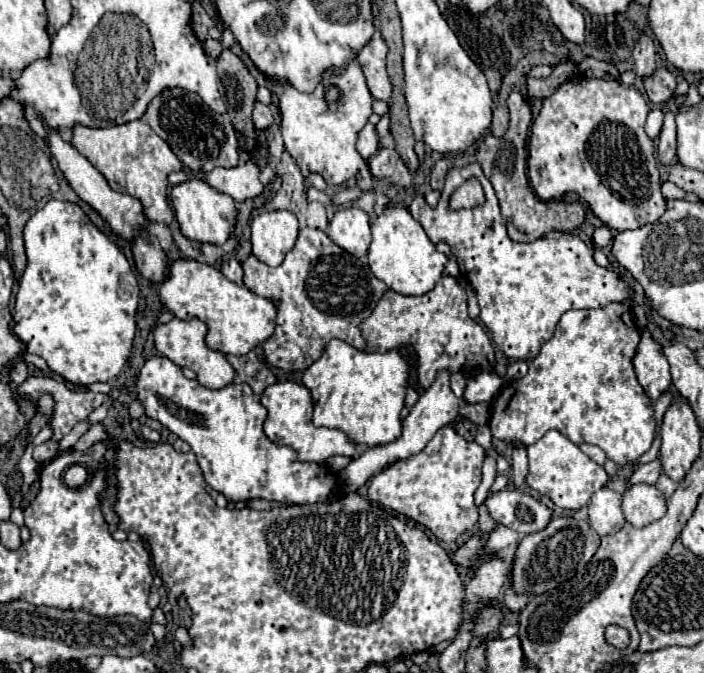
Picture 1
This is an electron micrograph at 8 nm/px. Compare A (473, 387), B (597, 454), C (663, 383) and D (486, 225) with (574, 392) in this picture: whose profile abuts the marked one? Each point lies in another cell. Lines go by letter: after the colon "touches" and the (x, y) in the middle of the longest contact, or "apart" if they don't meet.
A: touches (499, 393)
B: touches (595, 445)
C: touches (635, 371)
D: touches (566, 311)

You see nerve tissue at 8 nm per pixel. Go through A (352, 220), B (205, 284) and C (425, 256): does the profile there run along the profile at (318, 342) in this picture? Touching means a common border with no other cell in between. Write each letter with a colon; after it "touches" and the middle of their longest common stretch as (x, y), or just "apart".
A: touches (341, 247)
B: touches (270, 301)
C: touches (375, 275)

